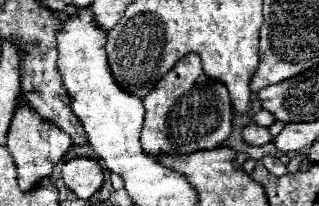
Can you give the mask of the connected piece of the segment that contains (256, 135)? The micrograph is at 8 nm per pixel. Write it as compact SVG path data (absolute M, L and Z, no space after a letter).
M250 123L244 129L244 141L250 145L266 145L272 141L272 135L270 135L268 127L260 127L256 123Z

